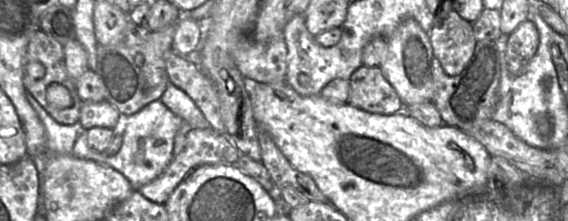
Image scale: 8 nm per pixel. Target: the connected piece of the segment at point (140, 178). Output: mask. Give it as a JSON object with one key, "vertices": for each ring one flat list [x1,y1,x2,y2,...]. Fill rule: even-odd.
{"vertices":[[160,99,122,119,123,124,120,131,122,132,123,143,117,154,107,155,92,150,88,145,88,130,83,130,79,135,72,154,77,158,92,160,114,168,129,180,133,190,139,190,142,186,160,176,169,165,174,157,175,136,179,129,187,123,167,108]]}

